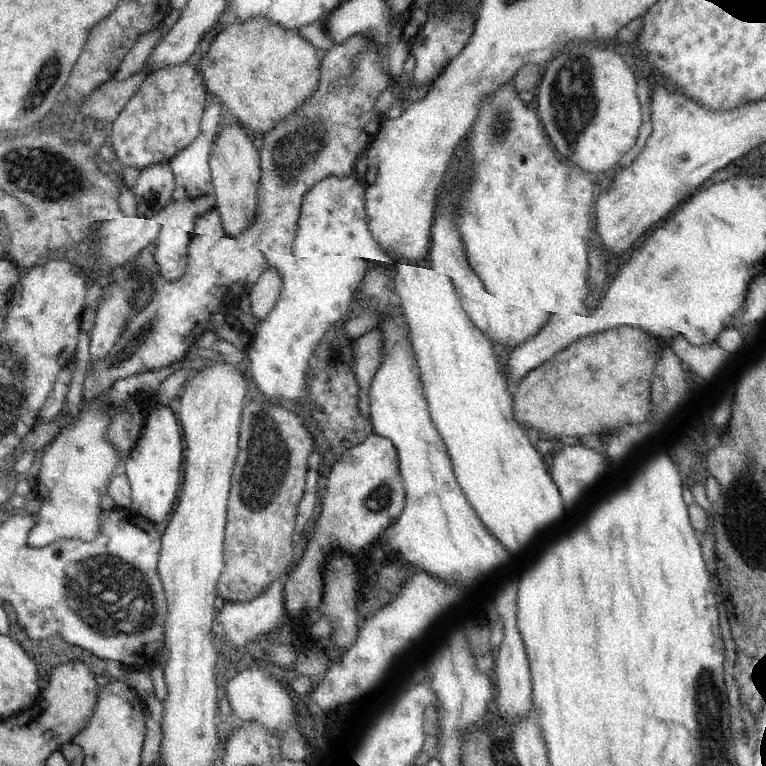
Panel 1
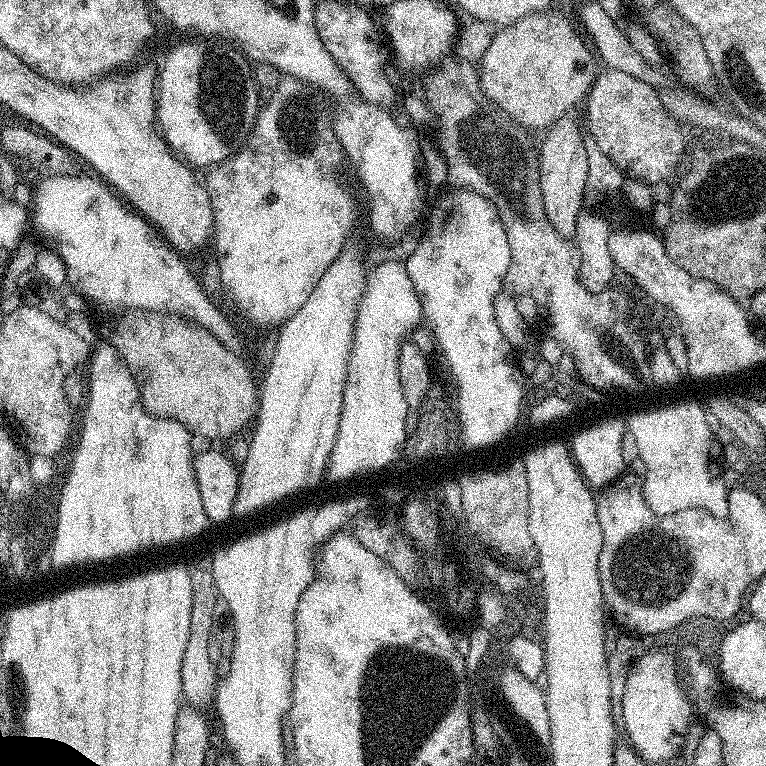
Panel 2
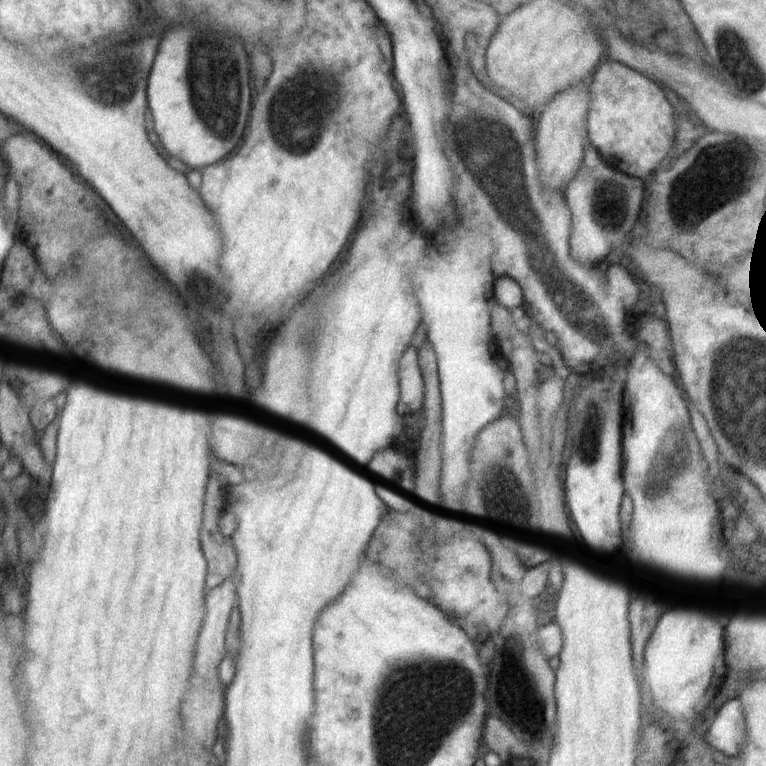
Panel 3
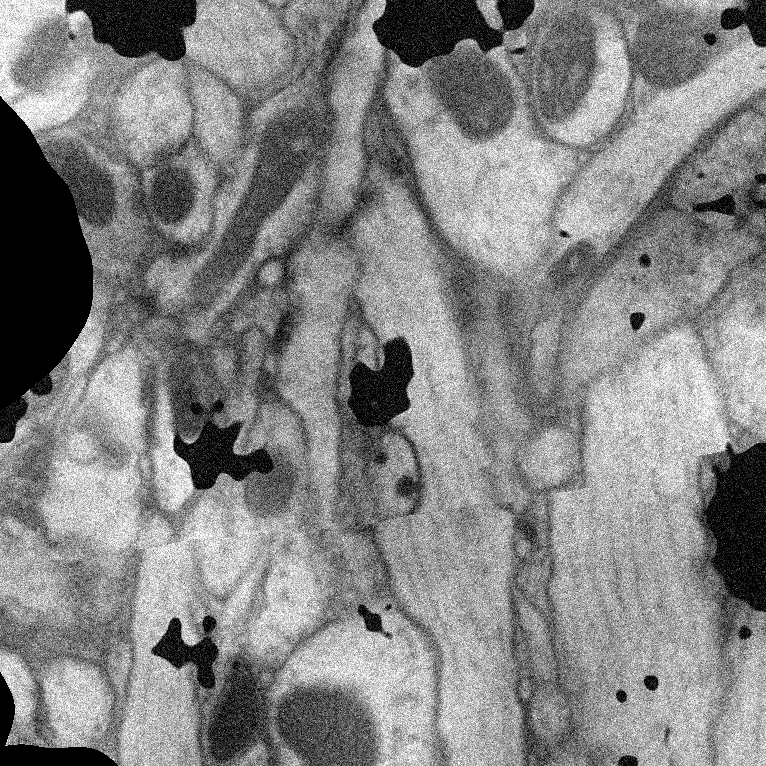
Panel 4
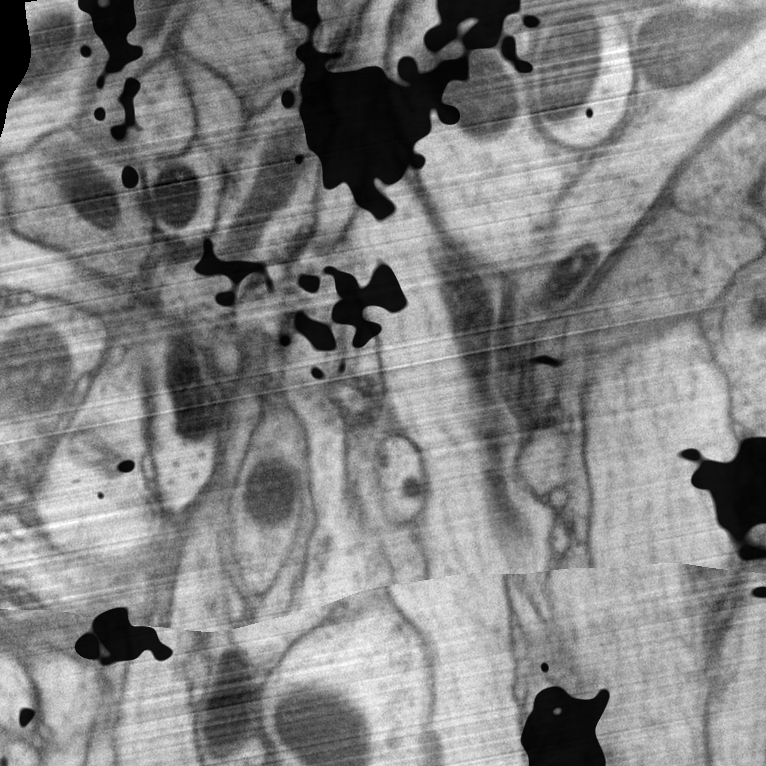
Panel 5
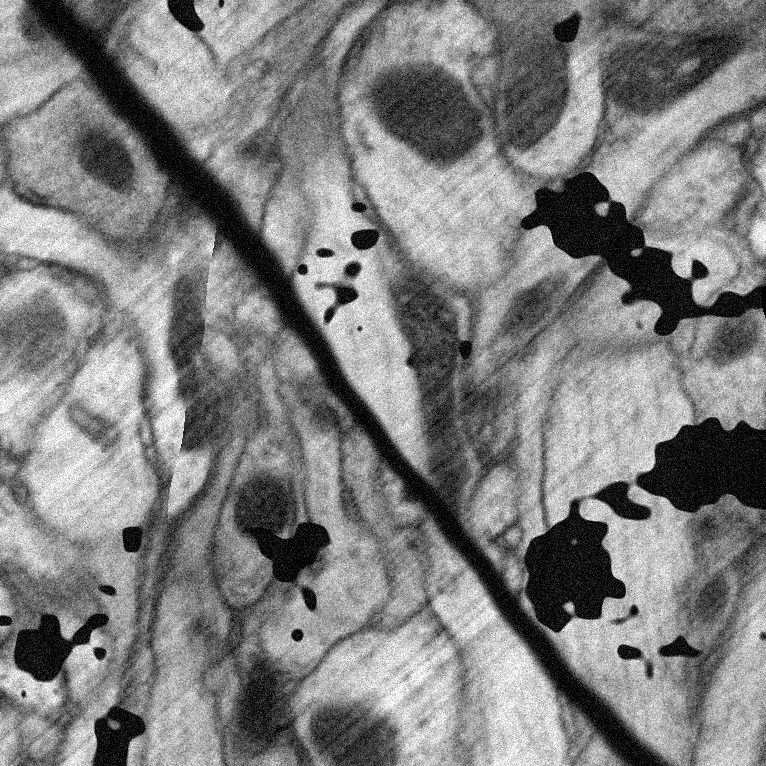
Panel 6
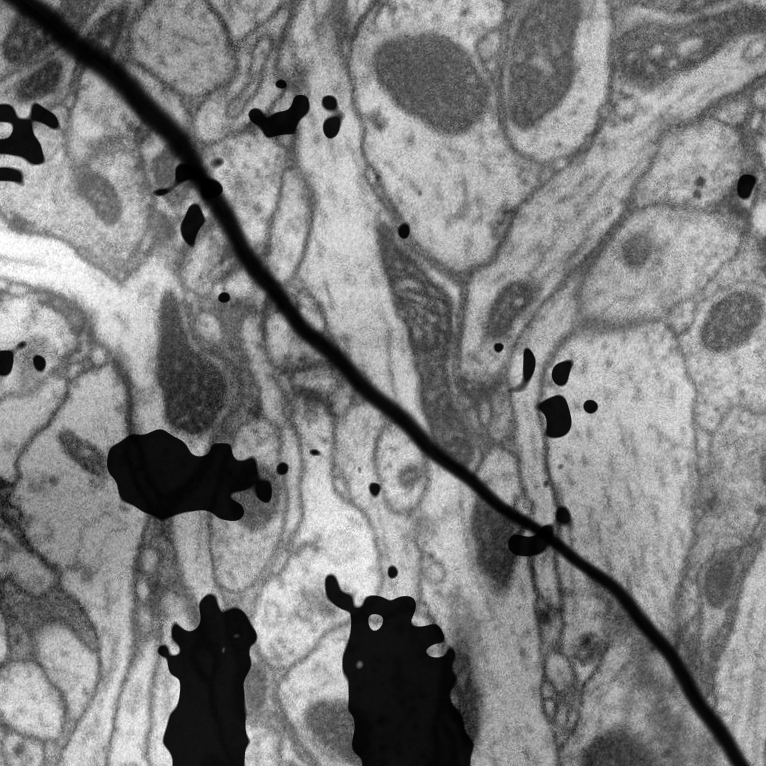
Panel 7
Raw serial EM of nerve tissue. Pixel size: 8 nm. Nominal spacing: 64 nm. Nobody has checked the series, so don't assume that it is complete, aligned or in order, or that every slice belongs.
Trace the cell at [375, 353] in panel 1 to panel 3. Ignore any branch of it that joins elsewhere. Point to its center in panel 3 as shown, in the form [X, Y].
[412, 385]

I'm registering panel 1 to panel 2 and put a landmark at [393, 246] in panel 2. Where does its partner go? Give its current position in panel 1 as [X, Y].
[406, 249]

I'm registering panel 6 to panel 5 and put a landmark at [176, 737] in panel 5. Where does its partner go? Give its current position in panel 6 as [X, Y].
[202, 751]

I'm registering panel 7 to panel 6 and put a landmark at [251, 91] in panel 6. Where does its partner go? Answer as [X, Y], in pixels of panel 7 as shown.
[266, 62]

